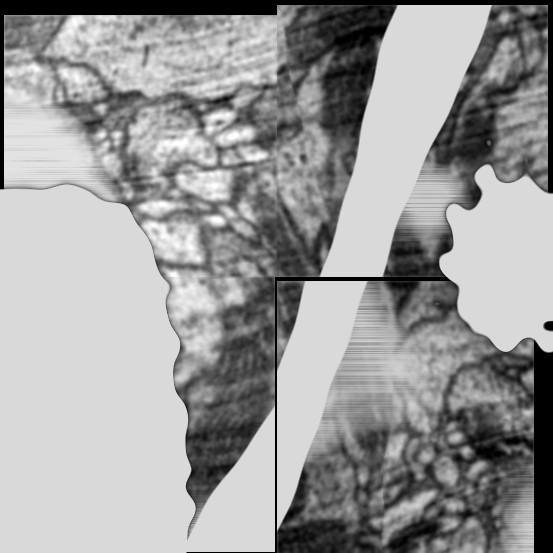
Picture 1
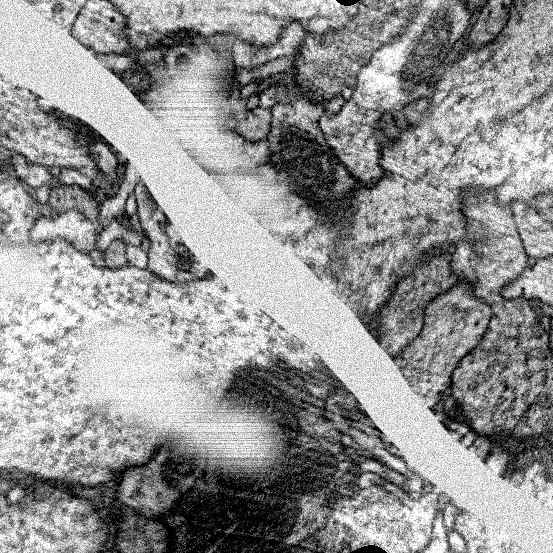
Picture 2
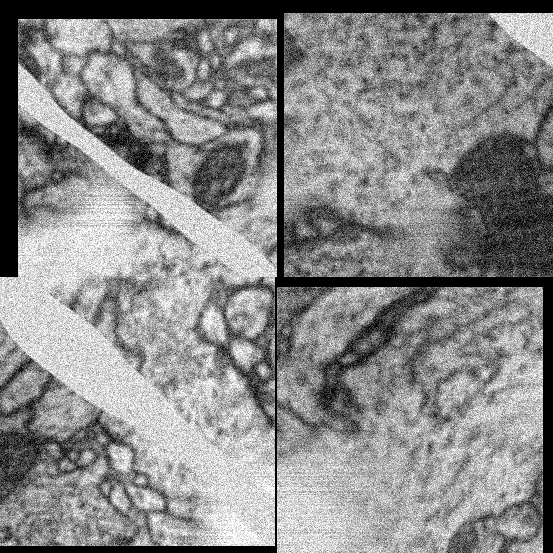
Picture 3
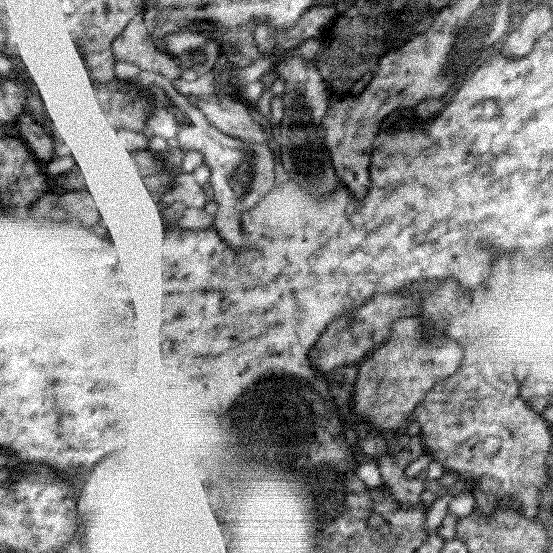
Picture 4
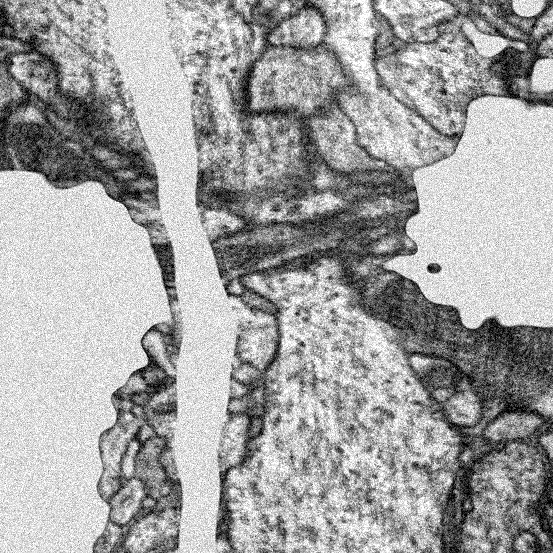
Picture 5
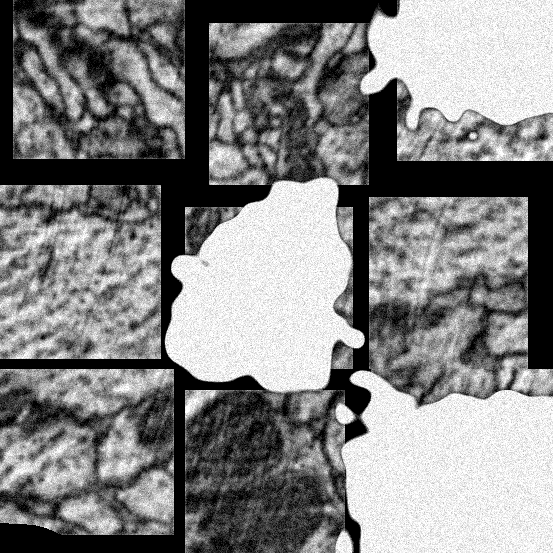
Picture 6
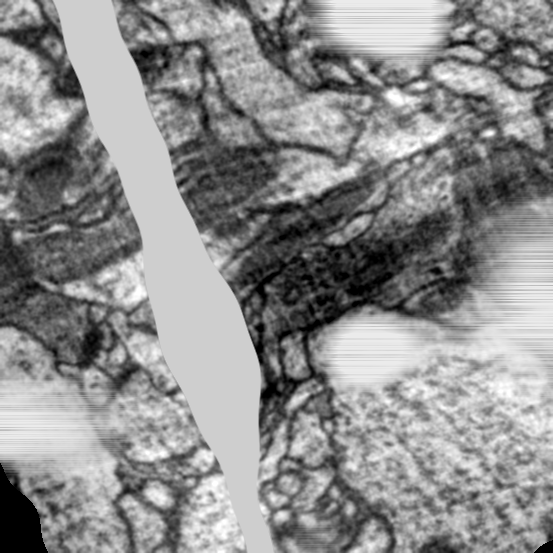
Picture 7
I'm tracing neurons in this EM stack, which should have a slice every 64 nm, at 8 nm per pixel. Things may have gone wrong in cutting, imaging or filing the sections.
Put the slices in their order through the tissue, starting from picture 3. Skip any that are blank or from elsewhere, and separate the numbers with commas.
3, 6, 4, 2, 5, 1, 7

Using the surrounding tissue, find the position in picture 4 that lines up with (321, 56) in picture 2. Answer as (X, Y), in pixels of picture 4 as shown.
(353, 42)

